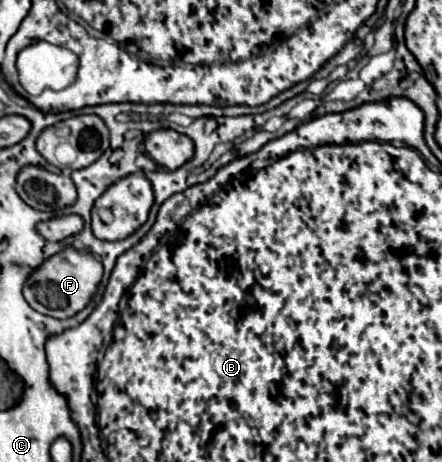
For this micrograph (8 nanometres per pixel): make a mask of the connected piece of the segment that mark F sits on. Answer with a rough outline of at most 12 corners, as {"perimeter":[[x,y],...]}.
{"perimeter":[[68,246],[26,278],[36,312],[72,318],[96,294],[100,260]]}

